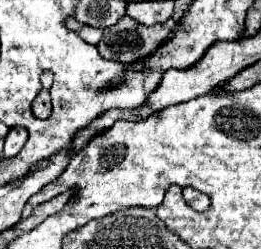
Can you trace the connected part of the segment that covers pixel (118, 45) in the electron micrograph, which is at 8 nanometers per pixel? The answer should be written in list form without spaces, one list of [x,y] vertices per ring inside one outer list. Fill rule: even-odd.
[[[123,16],[115,26],[103,30],[103,36],[97,44],[101,58],[131,64],[143,60],[155,48],[159,48],[165,38],[175,30],[177,22],[171,18],[163,24],[143,26],[133,18]]]

